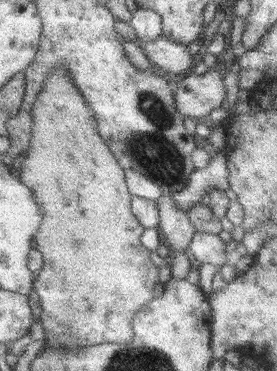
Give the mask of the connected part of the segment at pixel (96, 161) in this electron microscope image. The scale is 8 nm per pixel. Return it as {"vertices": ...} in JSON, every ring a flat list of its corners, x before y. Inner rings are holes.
{"vertices":[[57,67,50,74,48,74,47,81,45,82,44,88,42,89,41,96,36,101,34,105,34,138,32,138,32,148,30,151,26,153,26,161,22,165,21,169,21,180,30,188,34,190,36,197,40,197,40,207,44,209,44,225,40,227,40,233,38,233,36,237,36,247,40,248,44,251,44,255,46,255,46,267,44,267,44,271,40,272,35,283,35,290,39,294,39,299,42,306,42,315,40,317,40,322,42,323,46,340,50,340,50,338,60,339,60,337,64,336,65,331,74,332,76,334,76,347,90,347,93,345,100,344,112,344,112,343,122,343,122,344,131,344,130,341,134,341,136,338,136,329,134,329,134,320,136,320,136,316,138,316,139,312,146,307,150,302,155,301,156,297,156,286,160,284,160,268,154,264,154,261,150,258,150,250,148,247,145,247,142,244,142,235,144,235,144,225,142,225,139,217,133,212,133,193,131,192,131,187,128,185,128,177,123,165,116,159,115,152,110,149,110,144,106,143,106,138,100,135,100,129,98,129,98,125,100,125,100,121,98,121,98,117,96,117,96,111,90,107,89,102,86,101,86,97,84,96,83,91,80,90,80,87,75,83,75,79,72,78,71,71,67,69,67,67]]}

